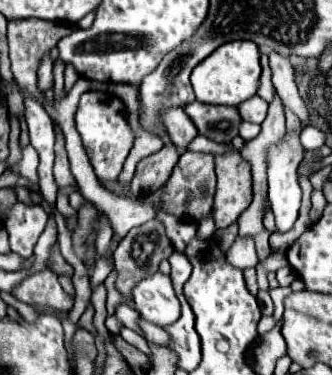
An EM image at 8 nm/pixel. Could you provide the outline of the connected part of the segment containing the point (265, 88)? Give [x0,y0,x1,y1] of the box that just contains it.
[257,53,275,103]

